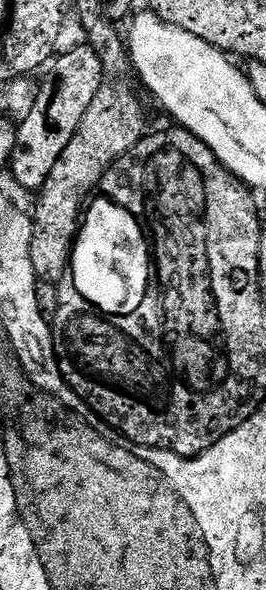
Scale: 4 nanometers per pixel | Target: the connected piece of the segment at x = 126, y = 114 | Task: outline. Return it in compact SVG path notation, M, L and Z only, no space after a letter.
M105 85L100 88L94 101L90 101L90 109L86 109L86 117L82 117L70 145L66 145L50 177L38 192L40 200L36 203L36 215L32 219L30 241L30 257L37 280L59 284L67 275L78 224L90 196L112 164L145 138L146 131L136 127L136 122L144 115L140 99L130 88L120 86L124 85Z

